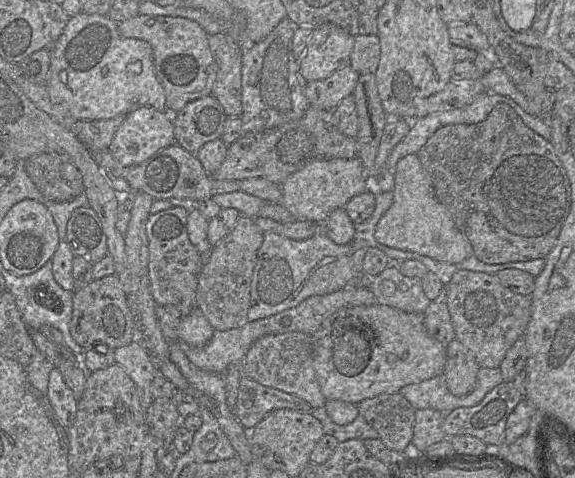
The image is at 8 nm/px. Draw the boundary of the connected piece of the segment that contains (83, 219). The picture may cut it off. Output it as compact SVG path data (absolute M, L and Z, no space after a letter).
M90 206L78 207L72 212L65 241L74 257L81 256L92 263L108 254L106 236L96 212Z

